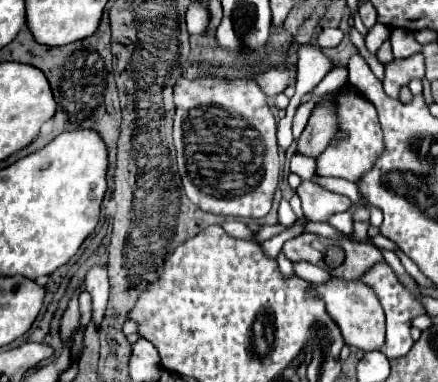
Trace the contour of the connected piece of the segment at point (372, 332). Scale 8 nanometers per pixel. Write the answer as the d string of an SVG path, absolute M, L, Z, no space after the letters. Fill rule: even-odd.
M331 277L329 281L321 283L317 287L317 293L327 303L327 313L335 319L335 323L341 327L341 333L345 337L345 343L363 351L383 351L385 345L385 315L383 307L377 299L377 295L365 287L359 281L347 281Z

